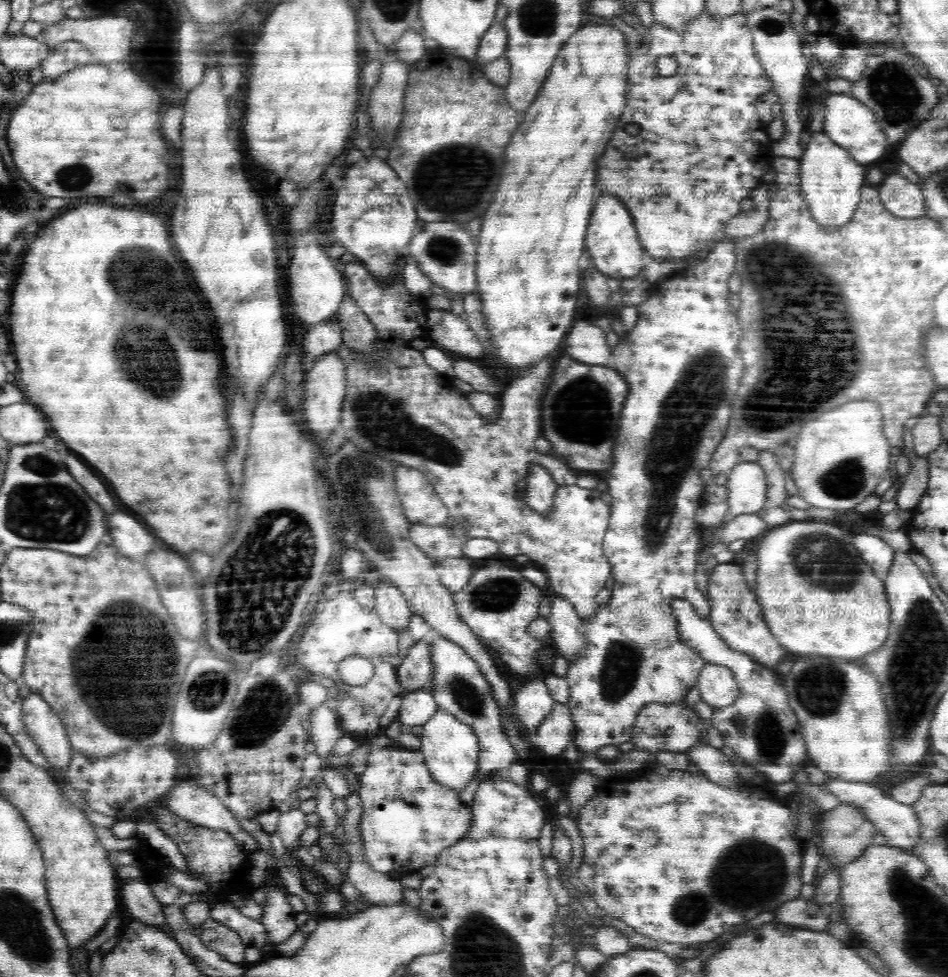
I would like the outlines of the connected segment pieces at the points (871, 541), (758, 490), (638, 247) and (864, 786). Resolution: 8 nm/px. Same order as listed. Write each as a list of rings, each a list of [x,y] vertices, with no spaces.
[[[858,534],[852,537],[853,546],[858,548],[859,555],[869,565],[880,580],[886,580],[888,571],[894,562],[894,550],[878,536]]]
[[[757,461],[740,463],[728,472],[728,511],[732,518],[765,510],[768,484],[766,473]]]
[[[614,196],[598,198],[588,224],[585,248],[597,271],[619,281],[637,278],[647,260],[646,252],[638,240],[632,216],[625,205]]]
[[[828,778],[824,782],[826,792],[833,794],[839,804],[851,804],[861,810],[864,820],[869,820],[878,833],[885,836],[890,845],[910,850],[917,842],[921,833],[920,823],[915,815],[912,804],[902,804],[894,800],[884,790],[871,783],[850,782],[841,778]]]

